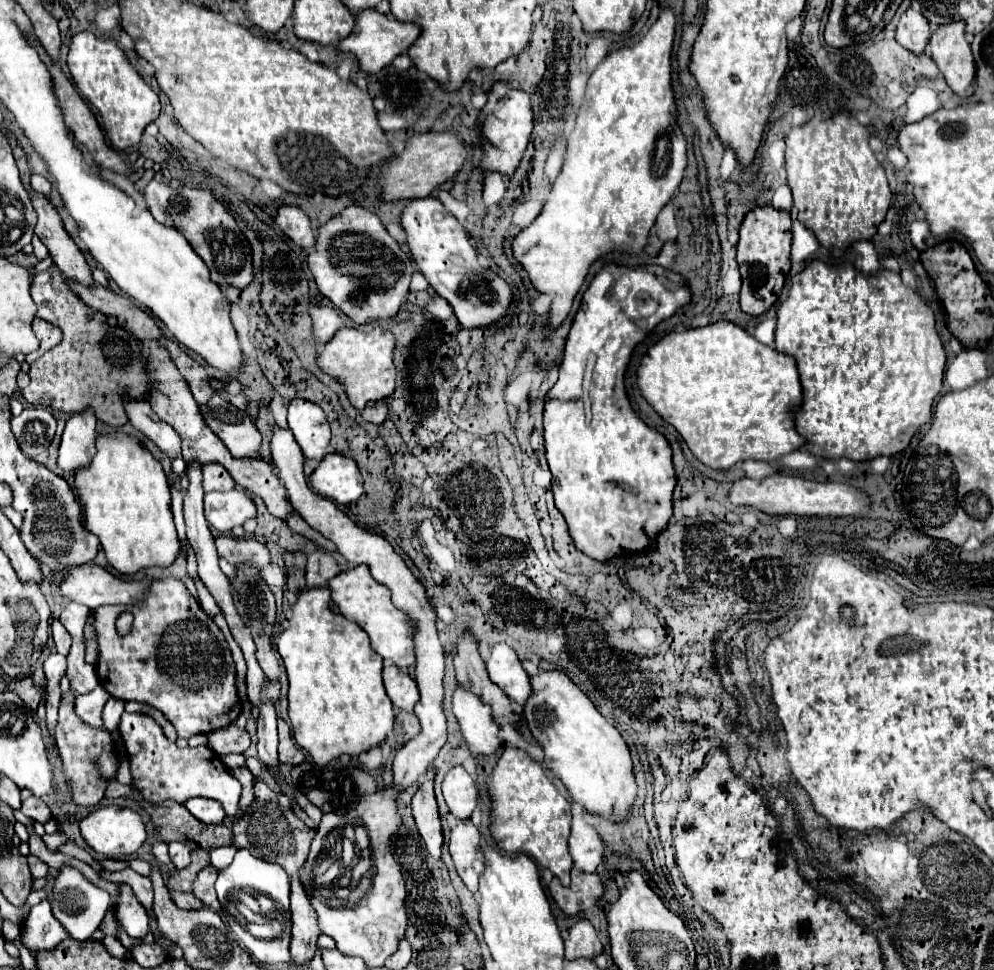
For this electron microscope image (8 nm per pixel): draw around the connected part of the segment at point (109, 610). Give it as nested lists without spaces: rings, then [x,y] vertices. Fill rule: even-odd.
[[[174,578],[154,580],[142,604],[100,606],[96,610],[96,632],[98,632],[98,650],[100,650],[96,672],[100,684],[118,700],[124,702],[138,700],[158,708],[174,724],[180,738],[188,740],[192,734],[210,734],[218,728],[230,726],[238,718],[242,702],[236,694],[236,670],[230,646],[222,630],[202,610],[198,600],[188,592],[188,588],[180,580]],[[122,612],[134,614],[134,626],[128,636],[116,634],[114,622]]]

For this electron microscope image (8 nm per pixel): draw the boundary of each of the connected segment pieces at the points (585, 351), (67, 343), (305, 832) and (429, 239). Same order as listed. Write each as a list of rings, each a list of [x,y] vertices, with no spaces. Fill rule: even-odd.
[[[648,266],[648,272],[596,272],[588,290],[582,296],[582,306],[570,328],[564,360],[560,364],[558,382],[550,388],[544,402],[544,440],[546,460],[552,472],[552,492],[556,508],[568,522],[570,536],[578,550],[600,562],[618,556],[620,550],[636,552],[650,546],[652,538],[666,528],[672,516],[672,490],[676,474],[672,468],[672,448],[668,440],[642,422],[632,410],[626,394],[624,374],[632,350],[650,334],[662,320],[674,316],[682,306],[690,304],[690,288],[682,274]],[[588,354],[596,356],[592,370],[586,370]]]
[[[52,266],[50,270],[34,276],[34,280],[32,280],[32,300],[38,306],[36,316],[58,326],[62,330],[64,338],[56,348],[44,352],[36,362],[32,362],[30,372],[28,372],[30,374],[30,386],[22,390],[24,400],[34,404],[34,406],[38,406],[38,404],[50,406],[52,410],[68,412],[68,414],[82,412],[84,408],[94,406],[94,412],[102,422],[106,422],[108,426],[114,426],[114,428],[124,426],[128,422],[128,416],[126,416],[126,410],[124,410],[126,402],[138,402],[138,400],[148,402],[148,398],[144,394],[146,394],[146,386],[150,386],[150,382],[140,378],[140,348],[142,348],[142,342],[138,342],[138,338],[134,338],[134,334],[130,334],[128,330],[122,330],[120,326],[110,326],[102,312],[96,312],[90,306],[86,306],[82,300],[78,300],[78,296],[62,282],[58,266]]]
[[[256,780],[254,794],[256,794],[254,804],[234,824],[234,842],[238,848],[248,848],[256,858],[280,864],[292,876],[306,862],[312,842],[310,828],[292,812],[292,808],[290,810],[280,808],[276,792],[270,786],[266,786],[266,782]]]
[[[416,198],[402,212],[402,226],[408,234],[408,246],[420,272],[430,286],[452,308],[460,324],[470,328],[490,328],[500,322],[512,304],[512,286],[490,268],[478,264],[478,250],[470,244],[464,226],[436,198]]]

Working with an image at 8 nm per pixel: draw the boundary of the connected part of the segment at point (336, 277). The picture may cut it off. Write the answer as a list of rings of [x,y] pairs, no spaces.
[[[348,206],[318,228],[318,240],[308,254],[308,266],[320,294],[354,324],[392,318],[400,310],[412,278],[412,260],[386,232],[380,218],[362,206]]]

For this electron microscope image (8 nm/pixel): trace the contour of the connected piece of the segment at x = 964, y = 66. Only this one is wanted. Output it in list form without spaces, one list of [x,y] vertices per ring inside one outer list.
[[[964,22],[938,26],[938,30],[930,38],[930,52],[948,86],[960,98],[972,96],[976,68],[970,44],[964,38]]]

